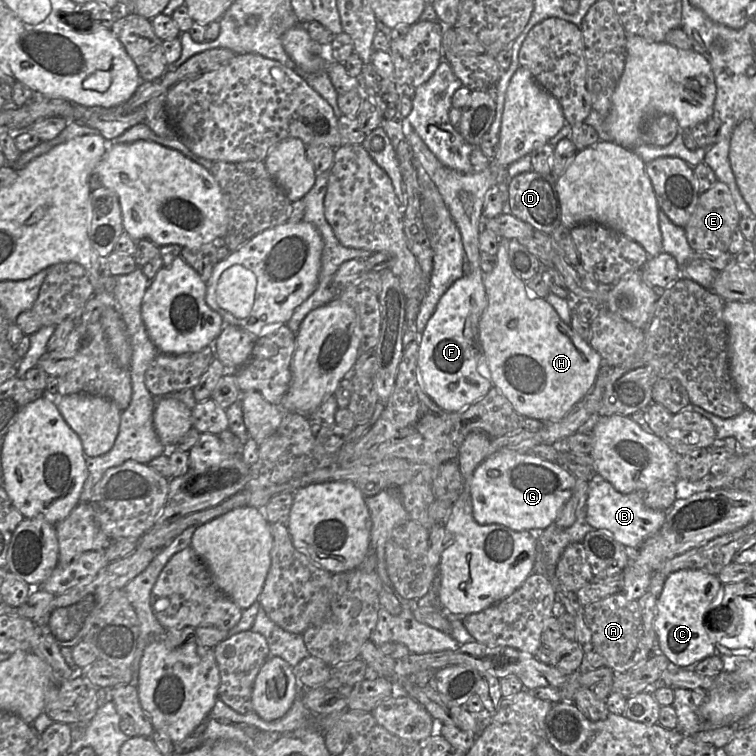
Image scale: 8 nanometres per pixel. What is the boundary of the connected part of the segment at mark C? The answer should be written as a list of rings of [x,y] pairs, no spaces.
[[[682,569],[670,573],[666,579],[661,594],[657,598],[654,629],[658,640],[658,652],[664,654],[671,664],[682,669],[693,669],[694,665],[703,659],[716,654],[716,647],[712,641],[711,631],[704,619],[709,605],[718,600],[723,584],[717,575],[697,569]]]

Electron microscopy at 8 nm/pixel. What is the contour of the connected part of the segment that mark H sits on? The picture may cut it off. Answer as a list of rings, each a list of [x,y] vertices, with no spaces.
[[[500,239],[496,253],[496,266],[490,273],[483,273],[487,306],[479,320],[479,336],[490,378],[512,404],[514,410],[525,418],[540,421],[559,421],[591,389],[602,365],[601,356],[569,325],[565,324],[545,299],[533,295],[526,288],[526,281],[512,271],[508,258],[507,239]]]

